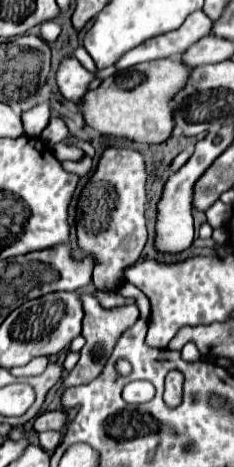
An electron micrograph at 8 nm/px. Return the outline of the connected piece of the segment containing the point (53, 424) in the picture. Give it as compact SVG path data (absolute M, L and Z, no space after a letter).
M54 410L54 412L44 412L38 414L32 422L32 430L34 432L44 432L44 430L64 430L66 426L66 414L62 410Z

